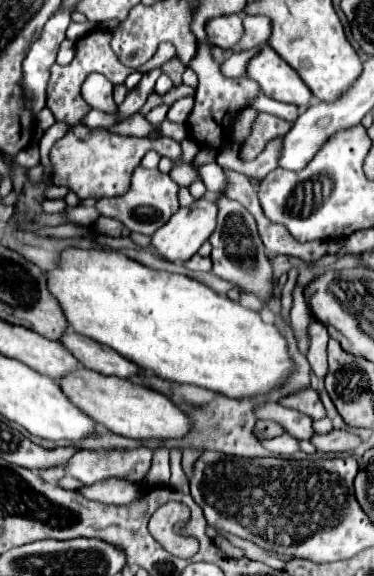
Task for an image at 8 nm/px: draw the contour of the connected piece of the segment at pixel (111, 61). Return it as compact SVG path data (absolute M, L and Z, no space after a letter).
M94 29L90 31L88 35L84 35L82 39L78 39L76 43L76 57L70 65L54 65L50 71L50 83L48 83L48 109L54 113L54 117L58 121L66 121L66 123L78 123L92 107L82 99L80 95L80 85L84 83L84 79L90 75L90 73L102 73L110 83L124 83L124 79L132 73L130 67L122 65L116 57L116 53L110 49L110 37L112 33L108 29Z

